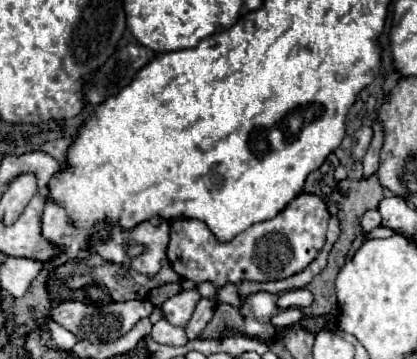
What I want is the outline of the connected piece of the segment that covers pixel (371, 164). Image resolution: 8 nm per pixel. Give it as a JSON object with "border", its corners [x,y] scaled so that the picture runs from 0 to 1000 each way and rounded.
{"border":[[[897,340],[897,384],[892,384],[892,396],[887,396],[887,412],[882,412],[882,423],[878,423],[878,435],[873,435],[873,446],[868,446],[868,462],[873,462],[873,490],[882,496],[882,490],[892,490],[892,485],[902,485],[902,474],[906,474],[906,429],[911,429],[911,412],[916,412],[916,396],[921,396],[921,373],[916,373],[916,357],[911,357],[911,345],[902,345]]]}

